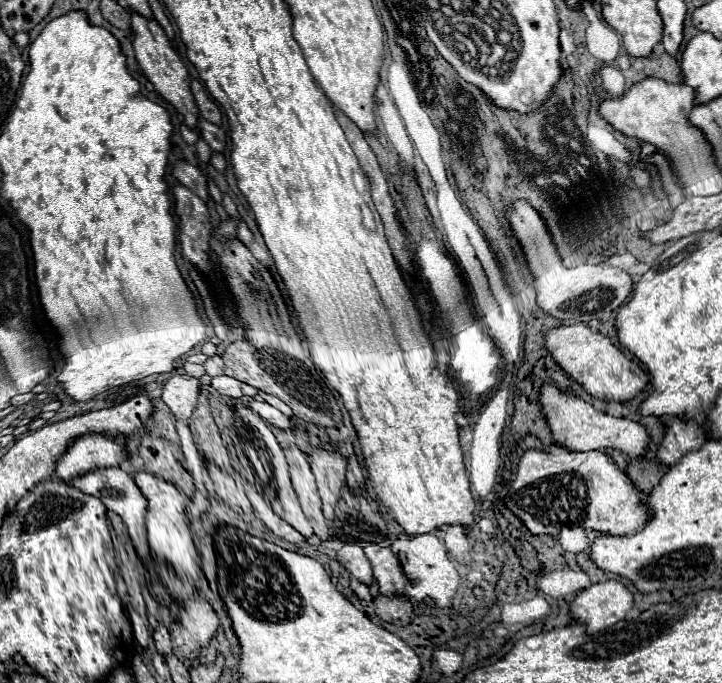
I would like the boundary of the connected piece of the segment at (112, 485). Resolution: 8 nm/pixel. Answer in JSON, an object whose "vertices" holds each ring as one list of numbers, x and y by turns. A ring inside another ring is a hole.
{"vertices":[[97,468,97,470,91,470,83,476,75,476,69,480,71,486,79,488,83,494,89,494,89,496,97,496,107,510,113,510,115,514,119,514,125,522,125,526,129,528,129,536,131,536,131,542,137,550,137,554,141,556,141,560,145,564,149,564,149,548,147,548,147,540,145,540,145,510,147,510,147,500,143,498,143,494,139,494,139,488,135,486,131,474,127,474,125,470,121,468]]}

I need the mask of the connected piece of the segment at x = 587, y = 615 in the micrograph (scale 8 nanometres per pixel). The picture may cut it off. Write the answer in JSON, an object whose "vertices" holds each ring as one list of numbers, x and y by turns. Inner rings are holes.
{"vertices":[[621,582,591,584,581,590,569,606,571,620,585,626,585,634,593,636,603,628,611,628,633,606,633,594]]}

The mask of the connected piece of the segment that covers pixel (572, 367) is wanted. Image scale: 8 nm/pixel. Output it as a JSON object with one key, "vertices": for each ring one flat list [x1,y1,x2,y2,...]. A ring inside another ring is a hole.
{"vertices":[[583,322,571,326,563,324,545,332,545,348,565,370,565,374,581,384,595,398,625,402,637,396,649,380,647,374,629,356,625,356,617,346,609,342,609,338,601,336,599,332,591,332,589,326]]}

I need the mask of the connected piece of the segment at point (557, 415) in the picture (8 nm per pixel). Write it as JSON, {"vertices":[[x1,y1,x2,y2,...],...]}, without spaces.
{"vertices":[[543,384,539,390,539,398,537,404,541,408,541,414,553,434,555,444,571,450,571,452,589,452,589,450,605,450,605,448,615,448,621,450,623,454,637,458,643,454,649,436,645,432,645,428,633,420,625,420,625,418,615,418,609,416,605,412,595,410,589,402,567,394,563,390,559,390,553,384]]}

